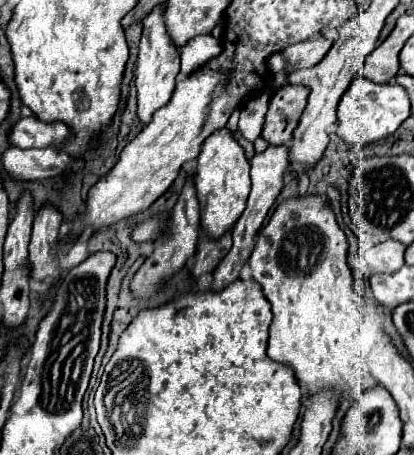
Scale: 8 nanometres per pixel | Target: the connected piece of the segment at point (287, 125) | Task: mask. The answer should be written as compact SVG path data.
M288 84L276 90L276 94L270 98L266 122L262 136L270 144L288 144L298 126L298 118L302 116L302 110L306 106L306 98L310 94L310 88L302 84Z

